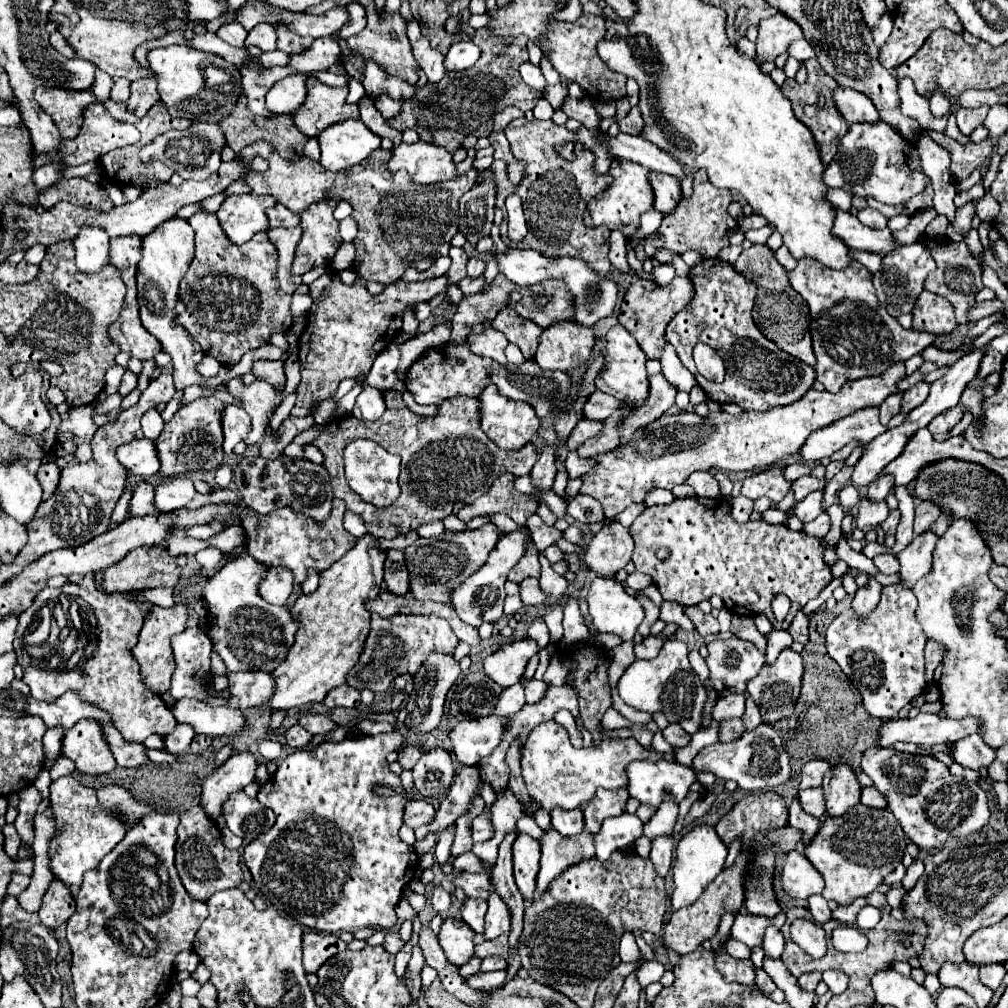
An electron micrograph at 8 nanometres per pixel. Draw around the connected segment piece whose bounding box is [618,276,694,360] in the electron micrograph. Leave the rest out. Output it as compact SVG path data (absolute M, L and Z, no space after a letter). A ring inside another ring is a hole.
M676 276L672 280L672 284L654 284L652 280L642 280L642 278L634 278L626 296L624 296L624 304L620 308L620 316L618 320L622 322L622 326L626 330L630 330L630 334L638 340L640 348L644 350L644 354L648 358L660 358L662 356L662 348L668 344L666 342L666 328L670 324L670 320L690 304L694 296L694 284L690 278L680 278Z

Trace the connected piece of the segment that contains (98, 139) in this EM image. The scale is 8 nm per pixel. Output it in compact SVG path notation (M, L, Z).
M94 102L90 108L86 108L84 112L84 124L82 124L82 132L72 138L72 140L64 140L62 144L62 160L66 160L68 166L78 166L90 160L100 160L100 156L104 156L106 152L114 150L114 148L122 148L128 144L134 144L140 140L140 132L134 124L130 122L120 122L116 120L100 102Z

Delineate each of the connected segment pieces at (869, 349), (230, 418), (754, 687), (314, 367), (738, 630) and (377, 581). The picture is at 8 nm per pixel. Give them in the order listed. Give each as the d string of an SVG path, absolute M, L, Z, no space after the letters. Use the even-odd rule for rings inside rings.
M804 258L802 262L798 262L798 266L788 276L790 276L790 284L810 306L810 318L812 318L810 332L812 332L814 354L818 358L818 362L814 366L816 378L826 386L828 392L840 392L844 382L848 382L848 380L878 376L878 374L886 372L886 368L890 368L898 360L912 358L914 354L922 352L926 346L930 346L936 340L934 334L904 330L900 326L900 322L888 314L888 310L880 304L880 300L874 292L870 272L860 262L854 262L854 264L850 264L850 268L844 268L844 270L832 270L832 268L818 264L816 260Z
M228 404L222 410L222 428L224 428L224 454L232 456L228 452L232 452L238 442L246 440L250 432L250 416L242 406Z
M786 648L786 650L780 652L778 660L772 666L764 666L762 672L758 674L758 678L750 680L748 694L758 704L764 722L770 722L772 724L772 722L776 722L780 718L788 718L794 712L794 704L796 704L798 694L800 694L800 678L802 678L802 672L804 672L804 666L802 666L800 654L796 654L794 650Z
M334 272L312 282L310 296L314 302L308 314L308 324L298 338L302 382L296 390L296 404L292 408L294 416L306 416L316 398L334 398L338 384L344 378L356 378L360 374L368 376L376 356L402 330L402 322L396 322L396 318L400 318L408 308L408 304L400 300L376 302L370 292L362 288L362 276L348 286Z
M734 616L734 618L732 618L732 628L730 628L730 632L734 632L738 638L746 638L746 640L752 642L762 654L766 654L766 636L762 636L762 634L756 630L756 626L754 626L754 622L752 622L750 616Z
M364 534L356 540L354 548L320 574L316 592L302 594L296 600L292 610L302 622L302 630L296 634L286 660L272 674L278 690L268 702L268 708L290 710L294 706L322 702L332 688L346 684L350 670L360 660L370 632L370 612L366 610L366 602L378 598L382 590L384 560L386 550L378 546L378 538Z

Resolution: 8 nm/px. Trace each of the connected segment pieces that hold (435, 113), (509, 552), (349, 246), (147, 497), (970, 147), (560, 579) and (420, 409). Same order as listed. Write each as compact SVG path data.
M478 28L472 38L481 49L481 57L474 68L462 72L446 72L438 84L426 84L418 90L418 100L402 104L402 112L388 120L396 130L414 128L420 140L436 142L446 146L448 152L456 152L462 144L462 138L468 134L480 138L490 136L492 124L480 124L480 110L484 104L504 110L506 106L518 106L520 110L532 110L540 98L540 92L524 84L519 74L519 66L528 58L528 36L494 36L490 28Z
M518 528L514 532L508 532L500 538L500 542L496 544L496 548L492 550L488 562L478 570L474 572L466 582L462 582L458 586L458 590L454 590L454 596L452 596L452 602L454 602L454 610L456 614L470 626L478 628L480 624L484 622L498 622L502 618L502 606L504 606L504 598L506 598L506 590L504 590L504 584L506 584L506 578L508 578L508 572L520 562L520 558L526 554L526 546L532 542L532 536L526 528Z
M344 242L344 244L338 248L338 252L336 252L336 258L334 258L334 262L332 262L332 268L334 268L336 272L340 272L340 270L344 270L344 268L350 268L352 262L354 262L354 244L352 244L352 242Z
M142 482L142 484L136 488L136 492L134 492L132 500L130 500L130 508L128 508L128 512L130 512L132 516L158 514L158 512L154 510L154 488L152 488L150 484Z
M932 132L934 140L938 140L938 144L942 144L944 148L948 148L950 156L952 156L952 168L964 168L964 178L968 178L976 168L980 168L992 154L994 144L990 138L982 140L980 144L958 144L956 140L948 138L946 134L940 132Z
M540 553L539 557L541 564L540 589L546 592L546 594L551 595L552 598L562 598L568 586L568 581L563 575L554 572L551 566L544 566L543 553Z
M404 392L402 398L404 398L408 410L414 412L414 414L418 414L418 416L422 416L422 418L426 418L426 416L436 416L436 414L438 414L438 406L434 406L434 404L430 404L430 406L420 406L420 404L414 402L414 398L412 398L408 392Z

